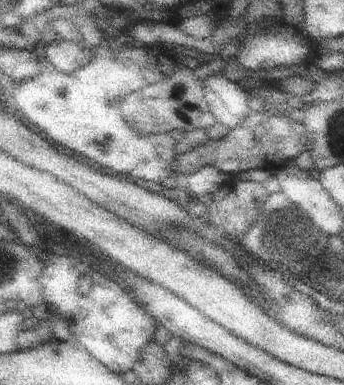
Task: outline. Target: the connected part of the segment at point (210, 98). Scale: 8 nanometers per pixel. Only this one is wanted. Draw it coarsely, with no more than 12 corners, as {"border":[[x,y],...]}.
{"border":[[223,72],[208,76],[208,111],[229,129],[250,112],[250,95]]}

